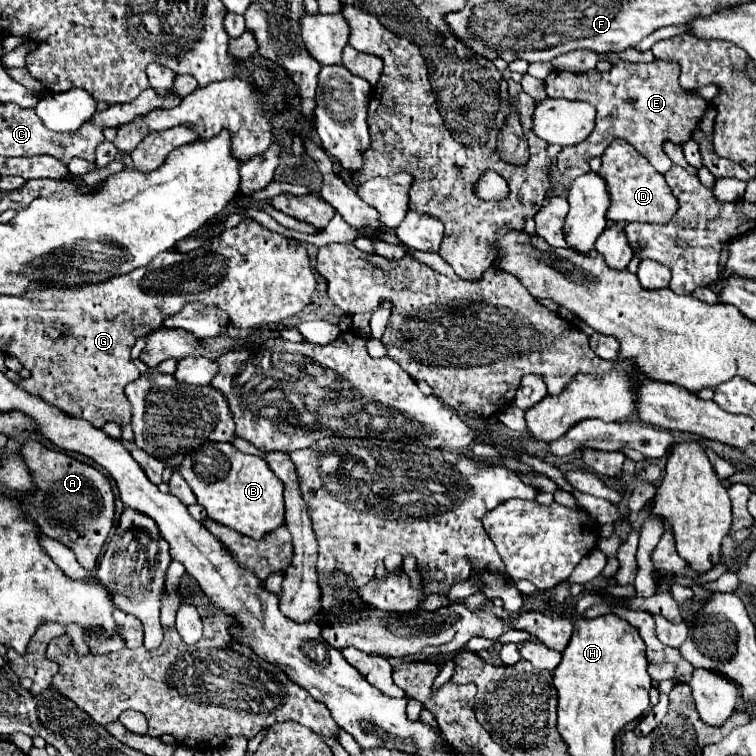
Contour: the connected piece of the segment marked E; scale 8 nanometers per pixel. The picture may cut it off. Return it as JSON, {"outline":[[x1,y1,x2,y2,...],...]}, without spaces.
{"outline":[[654,59,650,65,620,61,612,65,608,73,600,73,596,69,586,73,552,71,544,79,548,97,586,101,596,107,596,127,592,135,578,145,564,147,554,159,556,169,568,179,586,175,590,173,590,159,600,157,614,139,624,139,640,155,644,155,658,173,666,173,672,167,672,161,664,153,664,143,670,141,674,145,684,145,692,137,692,129,706,109,706,101,700,95,680,87,678,71,678,63,658,59]]}

